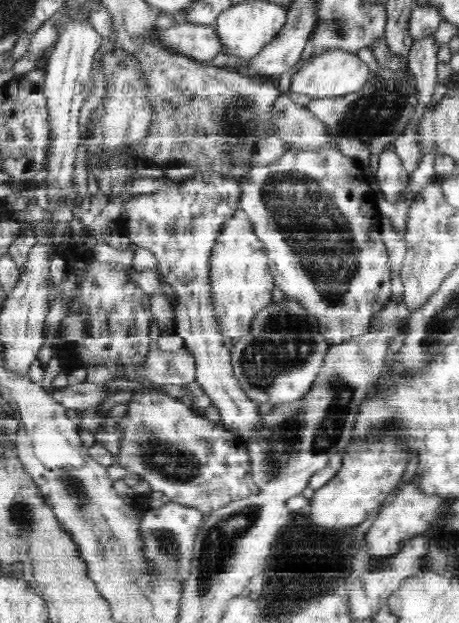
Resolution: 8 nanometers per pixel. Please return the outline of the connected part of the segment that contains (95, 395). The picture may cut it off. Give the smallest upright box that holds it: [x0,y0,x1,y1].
[47,381,108,412]

